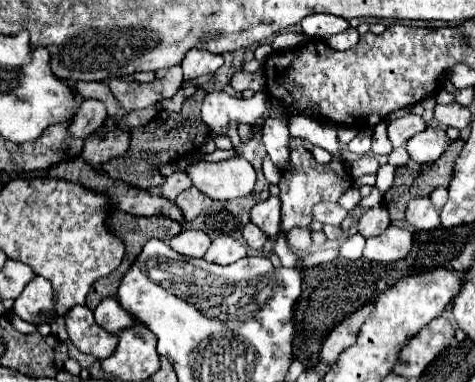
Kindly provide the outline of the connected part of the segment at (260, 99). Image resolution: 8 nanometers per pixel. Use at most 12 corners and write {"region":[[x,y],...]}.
{"region":[[211,91],[201,117],[211,137],[239,145],[239,125],[263,125],[271,103]]}

